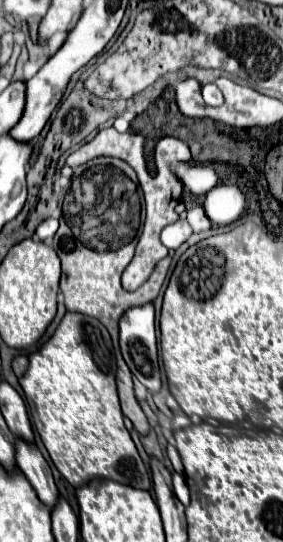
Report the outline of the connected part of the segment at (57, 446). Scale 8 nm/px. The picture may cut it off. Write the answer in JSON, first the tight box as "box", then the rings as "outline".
{"box":[19,312,151,488],"outline":[[[67,312],[55,334],[37,352],[29,354],[29,368],[21,376],[19,384],[25,392],[31,416],[41,422],[35,428],[55,468],[71,486],[81,486],[91,478],[109,478],[133,488],[151,488],[149,468],[145,468],[127,428],[123,426],[123,414],[115,386],[115,356],[111,336],[97,318]]]}

